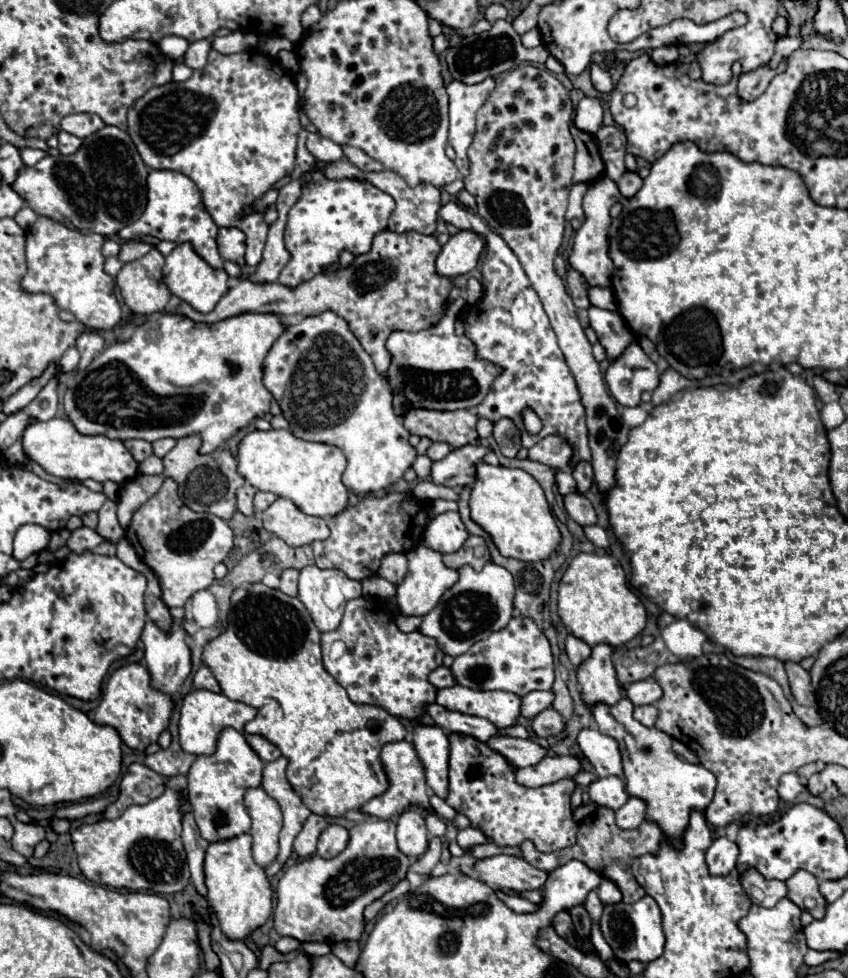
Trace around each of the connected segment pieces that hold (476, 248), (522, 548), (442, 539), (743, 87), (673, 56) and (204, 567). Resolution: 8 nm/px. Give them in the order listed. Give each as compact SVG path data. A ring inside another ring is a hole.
M460 230L442 248L436 260L436 270L440 276L460 276L468 274L480 260L484 252L484 240L472 230Z
M480 462L476 468L476 482L470 496L472 520L478 522L494 540L500 554L524 562L548 560L562 542L562 534L550 512L548 500L540 484L524 470L490 466Z
M444 512L444 514L438 514L428 524L422 544L446 554L446 552L456 552L466 542L468 536L470 534L468 534L464 522L460 520L460 514Z
M784 58L776 68L772 68L770 64L764 64L752 72L744 72L740 74L740 80L738 80L738 94L744 98L744 100L754 100L758 98L766 86L770 84L770 80L778 74L778 72L784 72L788 66L788 60Z
M662 46L662 48L652 50L650 52L650 58L656 64L670 64L670 62L676 62L678 60L678 50L676 50L676 46Z
M166 478L162 488L134 512L130 532L136 534L140 560L160 578L162 598L168 608L184 606L194 592L208 588L214 582L214 566L224 562L234 546L234 534L228 522L184 506L172 478Z

